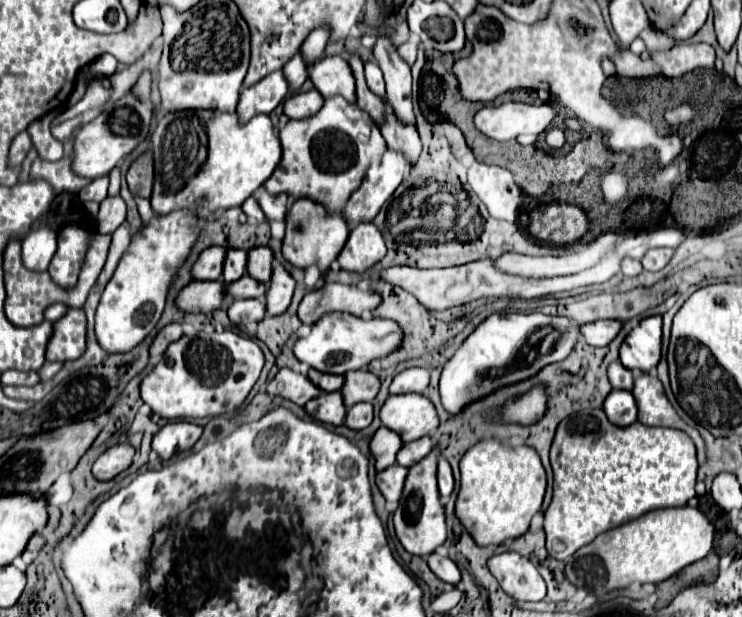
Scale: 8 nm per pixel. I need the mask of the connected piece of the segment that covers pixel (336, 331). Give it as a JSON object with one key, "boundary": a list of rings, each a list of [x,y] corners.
{"boundary":[[[327,314],[313,328],[311,334],[299,338],[293,352],[307,366],[329,372],[329,374],[345,374],[349,370],[361,370],[375,358],[385,358],[391,352],[399,350],[403,344],[403,330],[395,320],[387,318],[369,318],[361,320],[349,314]]]}

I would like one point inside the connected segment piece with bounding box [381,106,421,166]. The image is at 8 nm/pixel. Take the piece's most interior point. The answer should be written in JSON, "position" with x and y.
{"position":[404,139]}

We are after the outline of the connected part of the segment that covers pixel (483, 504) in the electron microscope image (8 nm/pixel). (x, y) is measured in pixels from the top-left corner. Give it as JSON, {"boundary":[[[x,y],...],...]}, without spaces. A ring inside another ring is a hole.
{"boundary":[[[483,440],[461,458],[461,488],[455,514],[479,546],[499,546],[529,530],[531,518],[541,510],[547,478],[539,454],[529,446],[507,448],[497,440]]]}

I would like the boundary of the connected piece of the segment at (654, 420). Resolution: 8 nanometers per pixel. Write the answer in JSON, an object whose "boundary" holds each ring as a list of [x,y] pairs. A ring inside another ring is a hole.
{"boundary":[[[655,370],[633,372],[633,376],[635,376],[633,396],[635,396],[637,408],[639,408],[639,422],[645,426],[669,426],[669,428],[677,428],[677,430],[687,432],[697,446],[699,464],[705,464],[707,450],[705,450],[705,442],[703,442],[701,434],[679,418],[679,414],[675,412],[675,408],[671,406],[671,402],[665,396],[663,384],[657,378],[657,372]]]}

